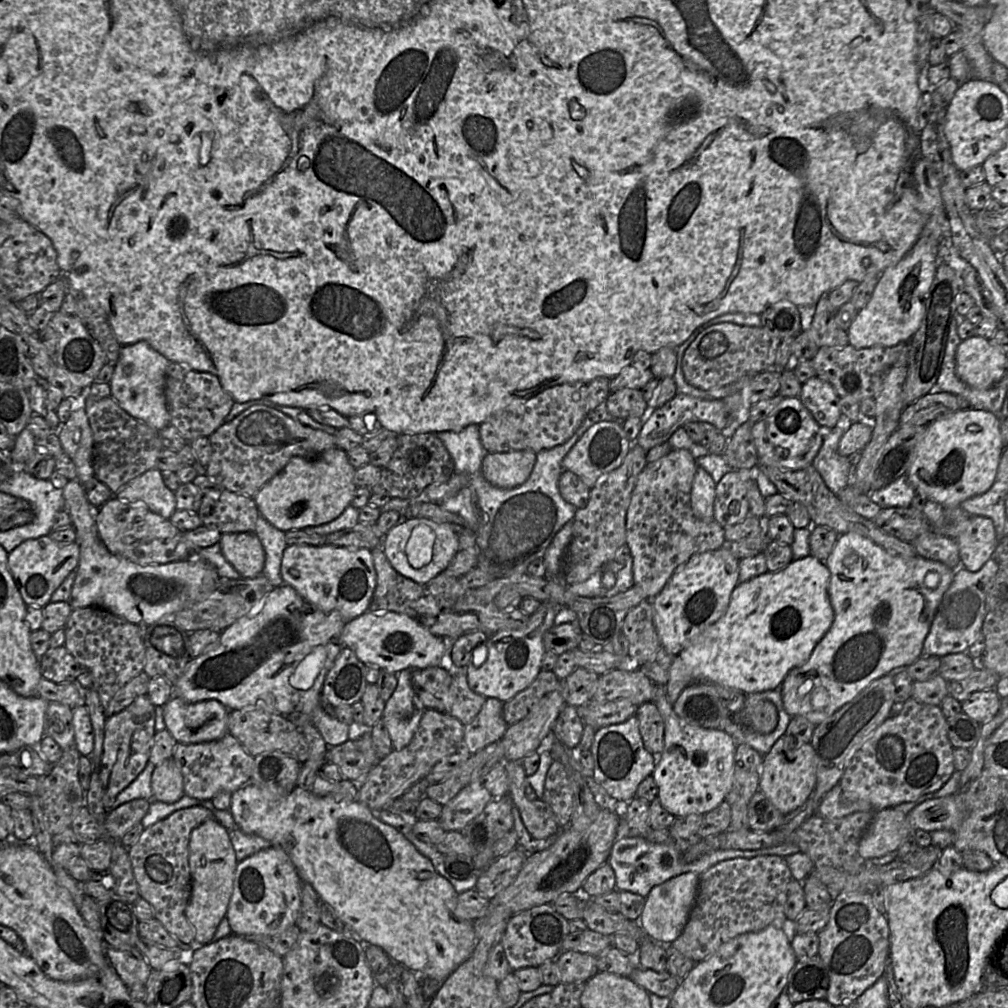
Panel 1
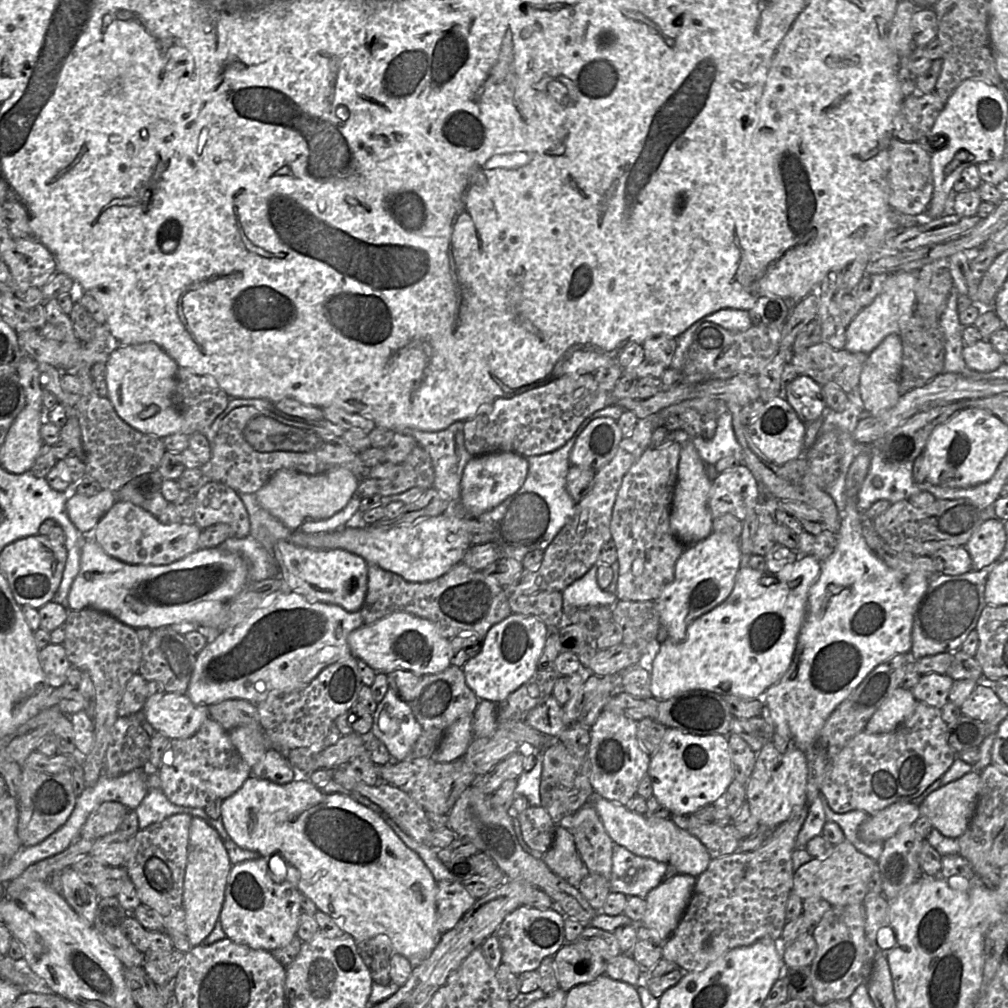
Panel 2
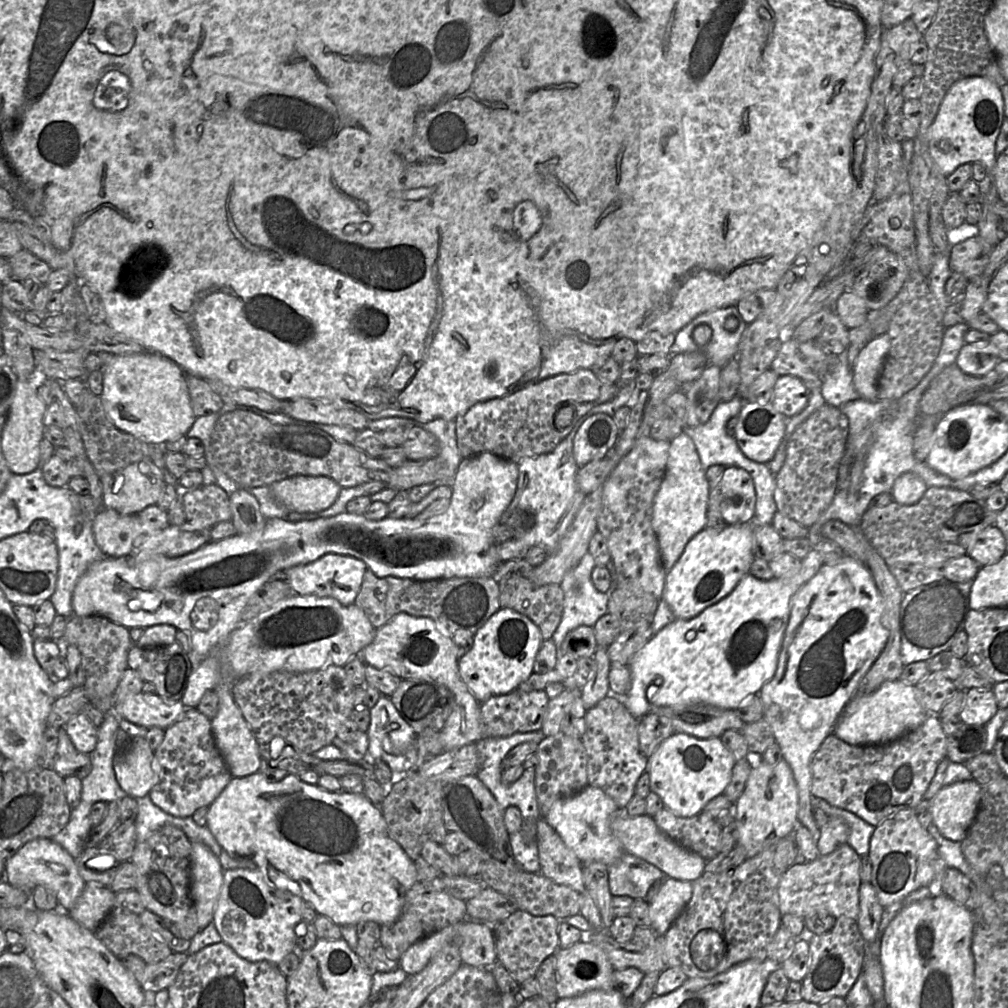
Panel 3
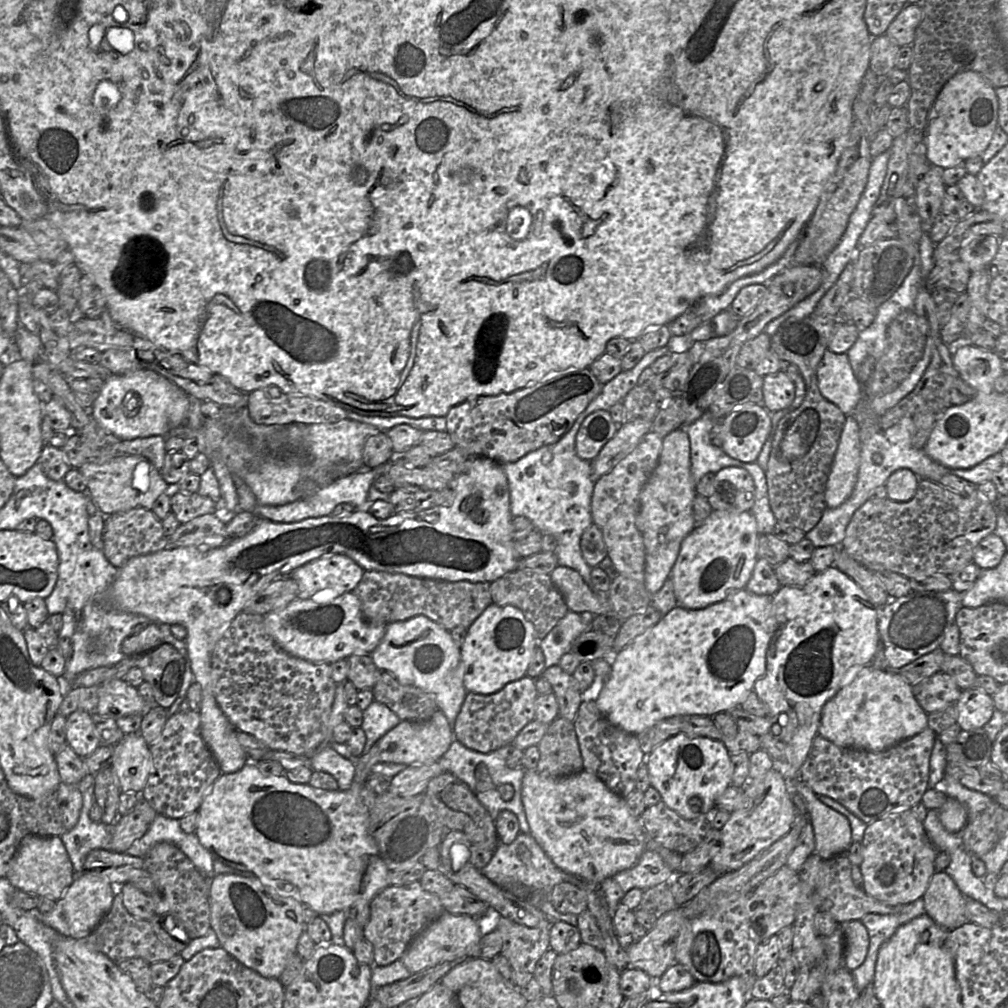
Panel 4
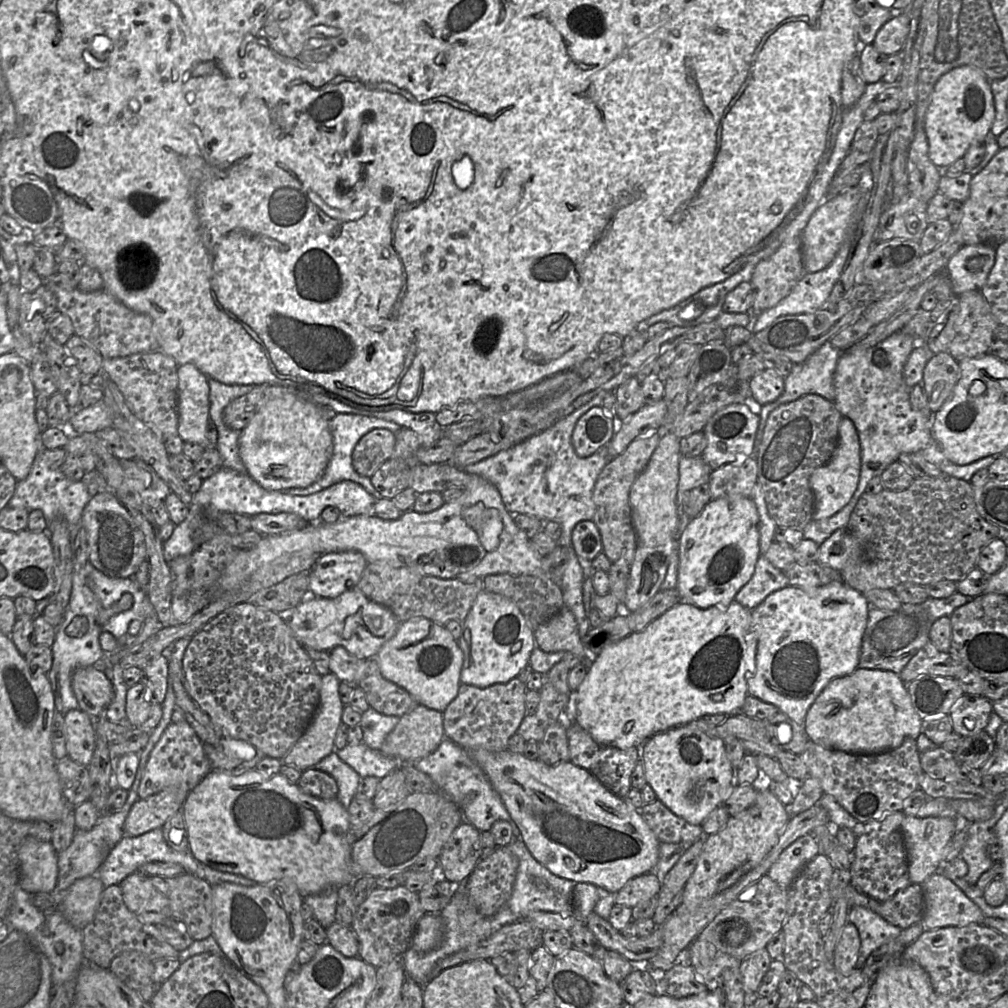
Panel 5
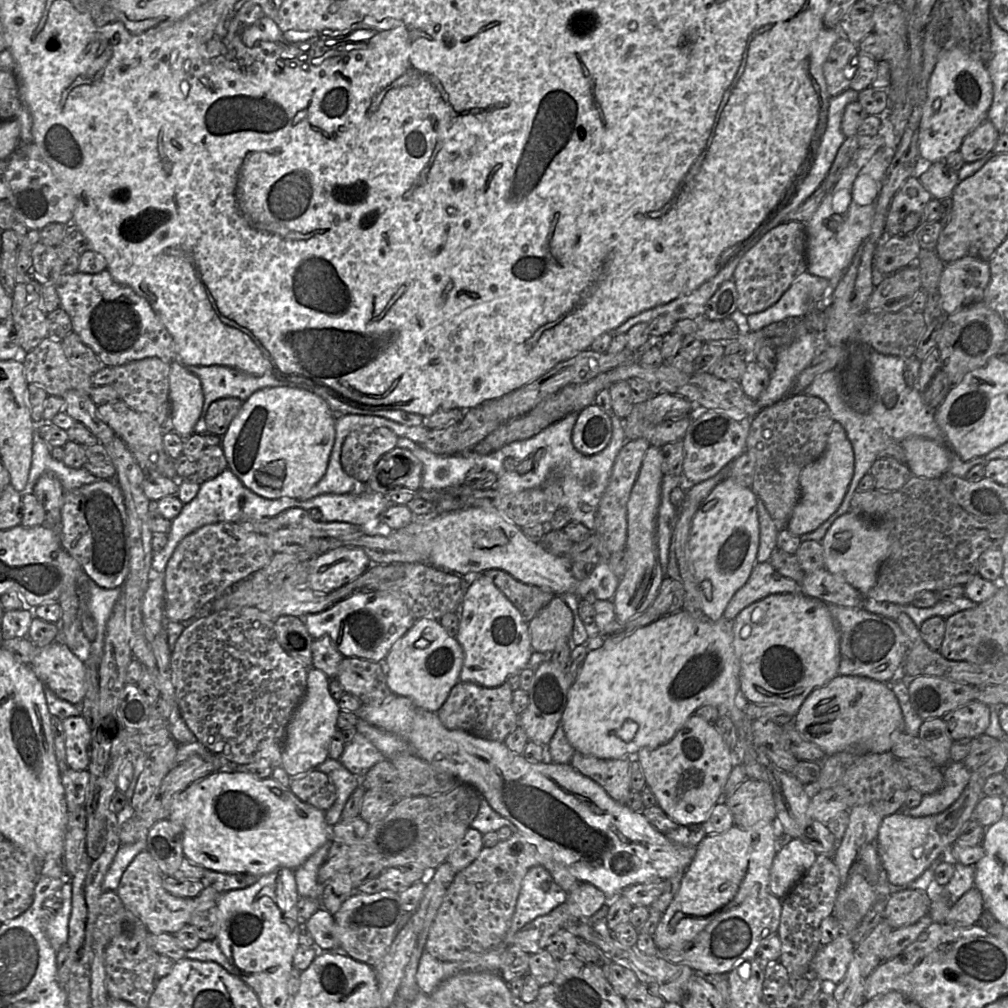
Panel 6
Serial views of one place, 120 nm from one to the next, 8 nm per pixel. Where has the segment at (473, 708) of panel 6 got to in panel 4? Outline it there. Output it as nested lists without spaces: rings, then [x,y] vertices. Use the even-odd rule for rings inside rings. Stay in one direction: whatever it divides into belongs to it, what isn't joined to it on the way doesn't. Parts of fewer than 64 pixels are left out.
[[[528,676],[506,684],[493,694],[468,692],[452,725],[454,739],[481,753],[489,753],[512,744],[518,733],[535,719],[535,701],[538,695],[535,680]]]

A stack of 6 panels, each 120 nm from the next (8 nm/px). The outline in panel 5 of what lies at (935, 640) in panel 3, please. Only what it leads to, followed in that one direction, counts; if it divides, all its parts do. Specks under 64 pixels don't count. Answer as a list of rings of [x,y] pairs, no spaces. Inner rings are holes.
[[[902,604],[898,610],[871,608],[863,634],[859,668],[888,670],[900,674],[909,660],[928,642],[932,622],[921,604]]]

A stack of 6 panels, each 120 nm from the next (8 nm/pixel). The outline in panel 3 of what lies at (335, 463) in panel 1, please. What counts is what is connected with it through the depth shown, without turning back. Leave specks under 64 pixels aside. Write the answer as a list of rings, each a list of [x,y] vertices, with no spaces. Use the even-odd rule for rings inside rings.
[[[294,476],[270,486],[273,496],[290,512],[314,513],[329,508],[342,489],[325,476]]]

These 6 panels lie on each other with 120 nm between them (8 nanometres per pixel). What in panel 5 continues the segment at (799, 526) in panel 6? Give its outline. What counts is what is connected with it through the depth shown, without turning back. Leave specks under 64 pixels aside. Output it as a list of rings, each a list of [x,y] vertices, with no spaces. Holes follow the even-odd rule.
[[[842,417],[836,449],[827,464],[817,468],[810,476],[809,484],[815,497],[812,520],[829,518],[839,512],[853,496],[860,476],[861,447],[854,423]]]

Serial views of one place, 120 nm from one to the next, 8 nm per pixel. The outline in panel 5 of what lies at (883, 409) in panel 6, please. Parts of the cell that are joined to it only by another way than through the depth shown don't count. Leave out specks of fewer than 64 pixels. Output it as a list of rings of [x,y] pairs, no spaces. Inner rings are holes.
[[[899,330],[873,347],[864,350],[845,350],[840,354],[833,378],[833,403],[843,417],[852,420],[858,433],[861,447],[859,482],[850,501],[839,512],[826,519],[811,520],[807,524],[802,530],[804,539],[810,539],[820,546],[834,531],[847,528],[851,513],[865,493],[869,481],[879,477],[887,466],[898,461],[902,453],[919,454],[943,473],[968,482],[977,471],[987,469],[999,456],[987,456],[970,464],[957,465],[944,455],[931,433],[931,418],[912,408],[909,397],[911,388],[906,385],[903,376],[905,363],[919,341]],[[876,350],[884,351],[884,366],[874,363],[873,356]]]

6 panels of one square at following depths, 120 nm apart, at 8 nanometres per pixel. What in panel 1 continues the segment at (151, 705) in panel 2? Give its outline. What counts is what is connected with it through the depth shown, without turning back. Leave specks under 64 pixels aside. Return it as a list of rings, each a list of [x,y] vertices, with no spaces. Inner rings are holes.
[[[173,697],[163,706],[168,730],[178,743],[193,744],[219,740],[228,732],[229,709],[217,700],[189,702]]]

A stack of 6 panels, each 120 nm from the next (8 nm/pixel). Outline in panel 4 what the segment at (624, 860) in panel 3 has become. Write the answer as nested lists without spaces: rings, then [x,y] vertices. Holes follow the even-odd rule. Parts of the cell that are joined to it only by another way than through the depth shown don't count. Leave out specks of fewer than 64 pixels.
[[[645,850],[637,863],[612,877],[624,893],[638,888],[643,891],[664,884],[671,879],[674,871],[654,850]]]

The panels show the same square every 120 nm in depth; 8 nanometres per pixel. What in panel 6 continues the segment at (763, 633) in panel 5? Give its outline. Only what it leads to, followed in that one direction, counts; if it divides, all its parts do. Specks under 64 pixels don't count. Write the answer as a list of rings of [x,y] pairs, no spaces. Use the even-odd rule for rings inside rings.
[[[802,592],[772,594],[745,607],[732,622],[734,648],[740,663],[740,691],[749,702],[775,704],[794,717],[813,690],[839,675],[838,628],[828,604],[819,599]]]

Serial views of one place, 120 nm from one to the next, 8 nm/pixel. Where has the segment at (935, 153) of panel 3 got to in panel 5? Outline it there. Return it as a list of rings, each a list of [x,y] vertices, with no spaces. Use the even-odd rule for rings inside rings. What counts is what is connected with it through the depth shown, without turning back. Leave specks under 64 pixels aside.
[[[964,65],[942,75],[934,86],[924,120],[930,161],[937,168],[945,169],[963,158],[970,146],[984,143],[994,118],[990,81],[978,68]]]

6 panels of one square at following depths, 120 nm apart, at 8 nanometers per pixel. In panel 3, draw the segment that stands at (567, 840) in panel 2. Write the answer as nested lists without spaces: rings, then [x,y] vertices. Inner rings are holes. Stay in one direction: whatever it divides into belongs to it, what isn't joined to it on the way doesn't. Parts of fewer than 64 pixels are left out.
[[[543,818],[536,821],[536,842],[543,876],[578,893],[586,891],[581,861]]]

